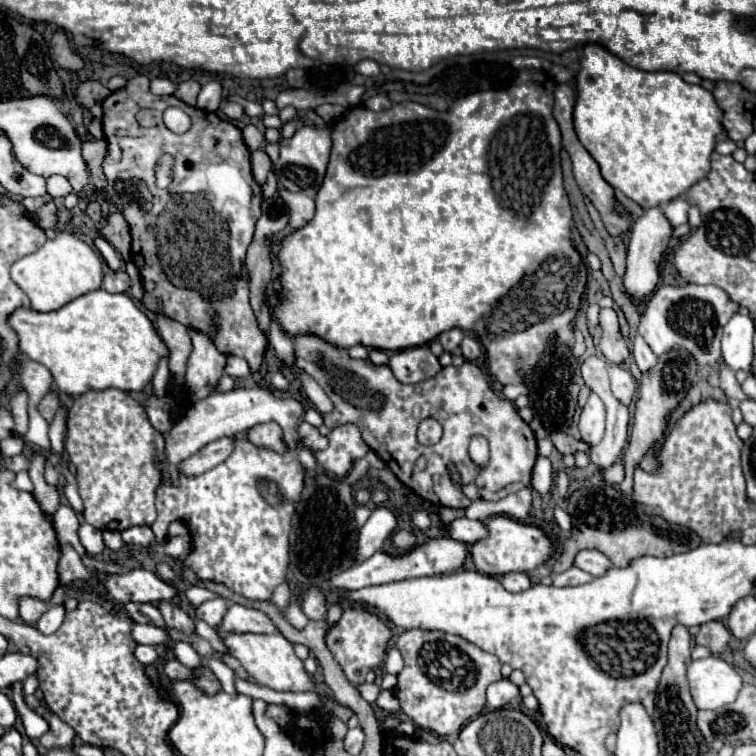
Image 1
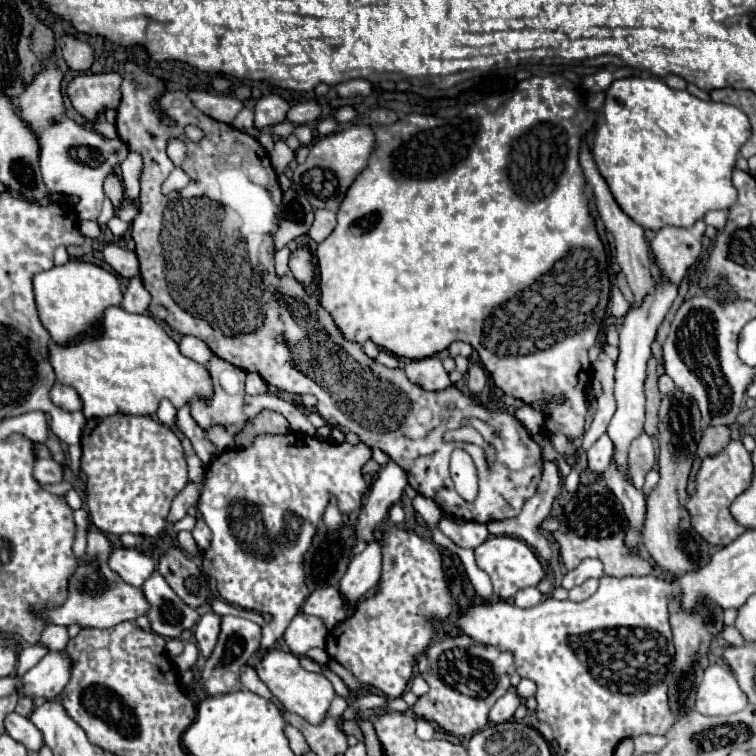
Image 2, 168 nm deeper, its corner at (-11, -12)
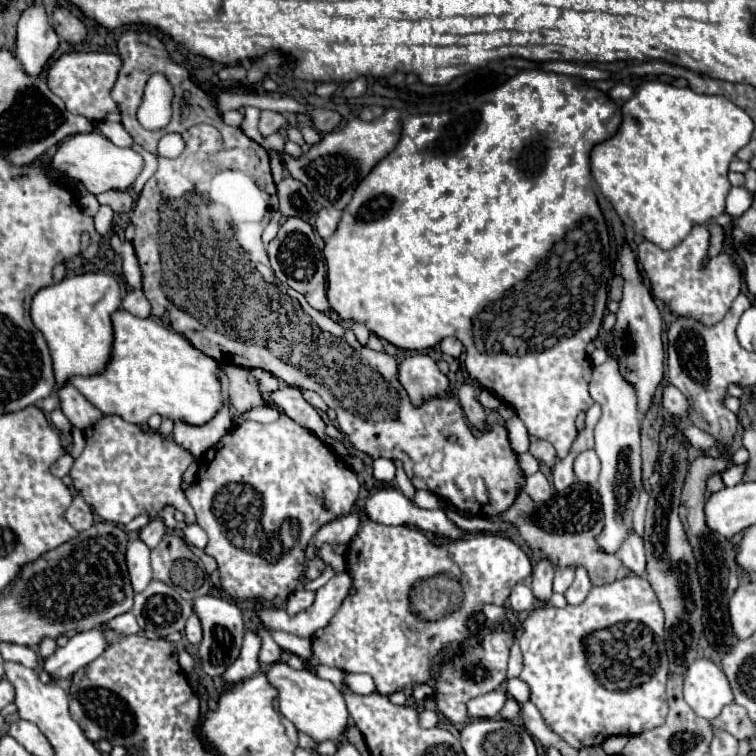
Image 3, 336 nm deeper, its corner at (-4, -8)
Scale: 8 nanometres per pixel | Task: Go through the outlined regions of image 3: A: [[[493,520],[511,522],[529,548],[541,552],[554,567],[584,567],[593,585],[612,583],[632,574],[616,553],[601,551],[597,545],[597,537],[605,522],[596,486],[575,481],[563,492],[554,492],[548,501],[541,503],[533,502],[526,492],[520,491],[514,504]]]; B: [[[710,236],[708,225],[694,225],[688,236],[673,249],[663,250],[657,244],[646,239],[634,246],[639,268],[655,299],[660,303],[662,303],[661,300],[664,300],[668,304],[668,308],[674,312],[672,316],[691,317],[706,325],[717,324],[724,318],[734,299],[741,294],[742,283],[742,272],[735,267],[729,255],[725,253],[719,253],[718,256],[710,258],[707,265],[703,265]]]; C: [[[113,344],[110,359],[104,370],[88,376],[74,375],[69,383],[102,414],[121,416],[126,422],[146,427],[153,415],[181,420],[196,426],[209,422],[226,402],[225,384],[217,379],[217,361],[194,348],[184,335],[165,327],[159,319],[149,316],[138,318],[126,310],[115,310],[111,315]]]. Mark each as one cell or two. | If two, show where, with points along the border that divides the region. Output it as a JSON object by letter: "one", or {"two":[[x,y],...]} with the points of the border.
{"A":"one","B":"one","C":"one"}

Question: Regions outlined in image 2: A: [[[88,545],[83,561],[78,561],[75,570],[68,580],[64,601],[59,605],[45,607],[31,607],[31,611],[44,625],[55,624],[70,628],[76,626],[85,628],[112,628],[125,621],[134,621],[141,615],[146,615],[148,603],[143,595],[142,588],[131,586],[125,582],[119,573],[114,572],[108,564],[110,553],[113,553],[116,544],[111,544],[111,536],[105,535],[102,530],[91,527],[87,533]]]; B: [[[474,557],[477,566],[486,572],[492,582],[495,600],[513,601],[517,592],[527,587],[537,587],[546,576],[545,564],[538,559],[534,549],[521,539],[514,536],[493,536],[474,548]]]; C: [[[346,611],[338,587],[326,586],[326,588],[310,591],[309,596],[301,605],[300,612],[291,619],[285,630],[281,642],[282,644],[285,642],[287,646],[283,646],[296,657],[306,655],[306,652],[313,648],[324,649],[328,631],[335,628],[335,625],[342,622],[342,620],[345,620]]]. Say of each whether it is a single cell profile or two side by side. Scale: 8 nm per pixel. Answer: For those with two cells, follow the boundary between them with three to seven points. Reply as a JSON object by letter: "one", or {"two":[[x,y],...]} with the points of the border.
{"A":"one","B":"one","C":{"two":[[300,611],[316,615],[328,630]]}}

